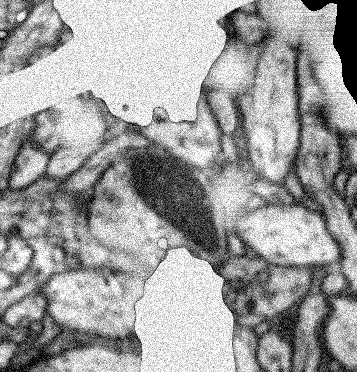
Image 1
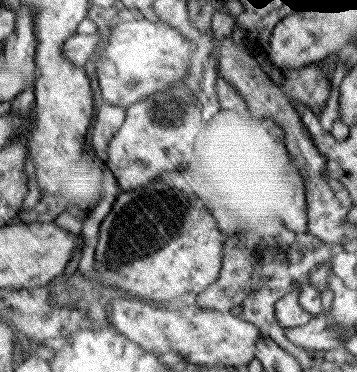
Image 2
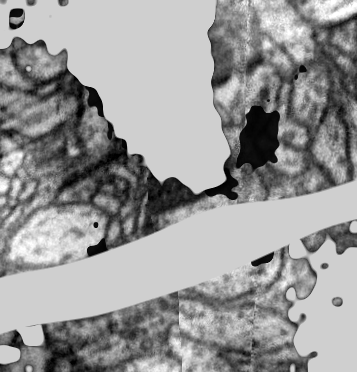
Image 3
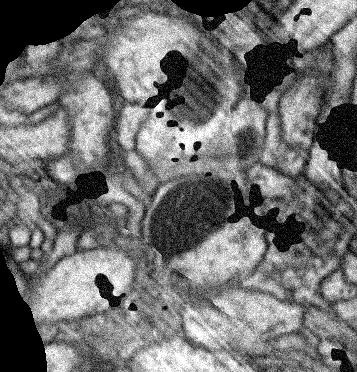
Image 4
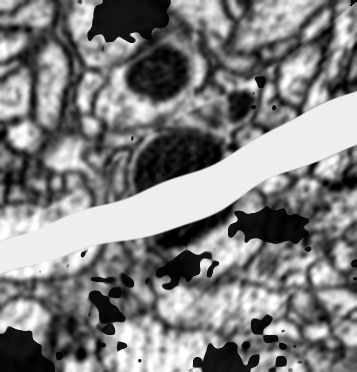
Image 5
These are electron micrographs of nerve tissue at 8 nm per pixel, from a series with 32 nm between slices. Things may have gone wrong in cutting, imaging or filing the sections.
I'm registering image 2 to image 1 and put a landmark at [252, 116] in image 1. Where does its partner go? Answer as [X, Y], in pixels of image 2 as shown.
[79, 131]

